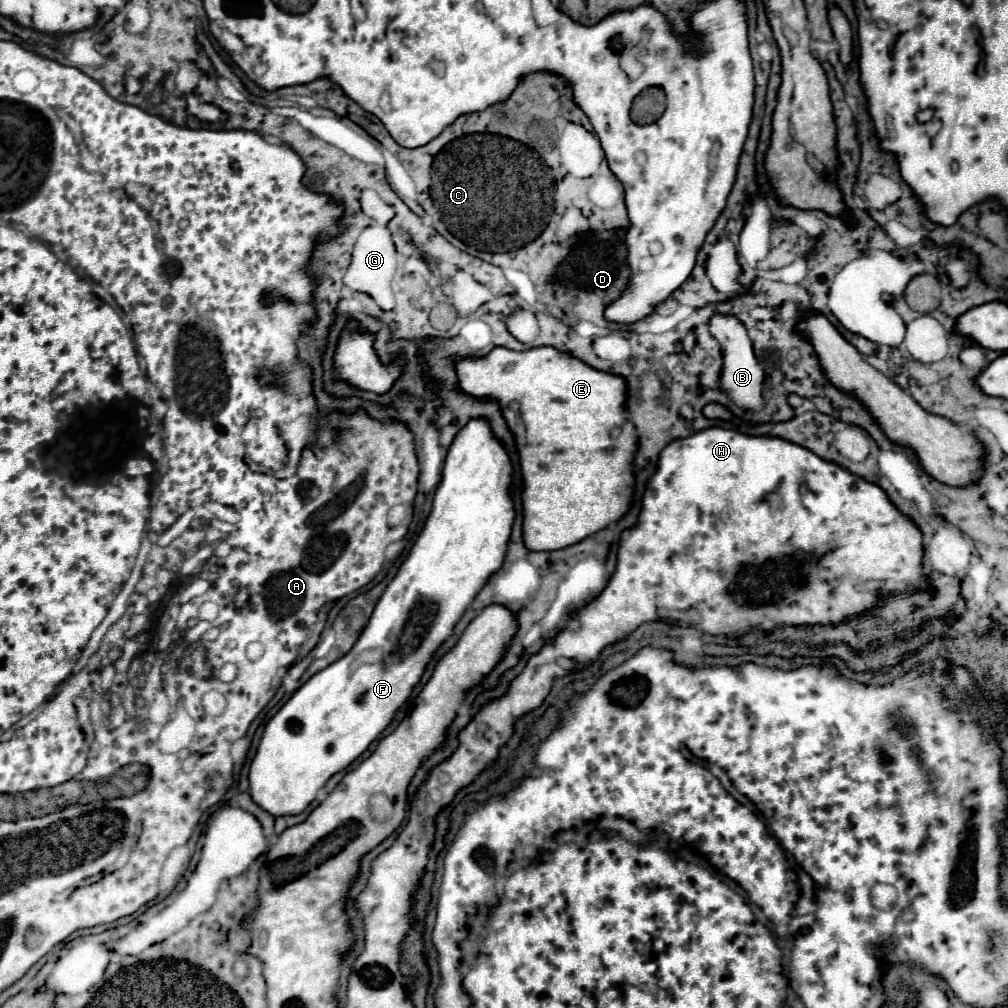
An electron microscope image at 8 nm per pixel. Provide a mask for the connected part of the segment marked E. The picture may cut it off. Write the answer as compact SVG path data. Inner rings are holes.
M493 348L485 358L463 358L457 362L457 374L459 374L459 388L471 396L479 396L479 398L495 398L499 400L503 417L505 418L511 433L520 420L527 428L527 444L518 445L516 447L521 454L521 472L523 472L523 540L525 546L529 550L563 550L567 546L573 546L581 540L585 540L587 536L607 528L609 524L617 522L619 518L623 518L633 502L633 494L635 494L635 476L633 476L633 456L637 452L637 432L633 422L627 416L627 382L623 376L611 374L611 372L601 372L595 370L591 366L587 366L583 360L571 356L571 354L563 354L555 348L531 348L525 352L513 352L509 348ZM511 403L517 403L518 411L510 407ZM613 430L619 430L617 436L613 436Z

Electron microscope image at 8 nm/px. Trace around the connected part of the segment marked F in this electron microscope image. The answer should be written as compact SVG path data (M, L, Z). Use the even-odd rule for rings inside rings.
M471 418L467 426L459 430L447 452L443 478L419 538L401 564L397 576L379 598L373 616L355 646L343 658L311 676L267 722L249 768L249 794L259 808L275 818L301 814L315 800L315 794L325 786L325 782L359 758L393 722L397 710L409 700L415 684L421 680L433 654L451 636L455 624L471 606L479 590L503 566L515 522L511 480L511 458L503 444L495 438L489 420Z

